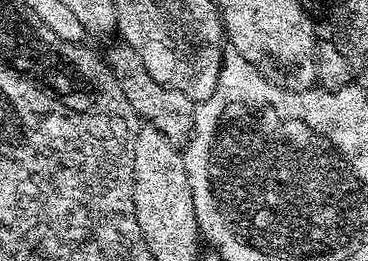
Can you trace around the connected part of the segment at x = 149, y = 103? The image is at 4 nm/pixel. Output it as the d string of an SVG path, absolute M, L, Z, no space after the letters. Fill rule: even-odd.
M123 40L116 43L106 53L108 67L114 72L126 100L130 100L130 108L134 108L137 118L141 123L158 128L162 136L166 136L174 144L187 143L192 136L192 112L194 103L182 92L178 92L173 86L158 84L144 71L142 60L134 48L130 48Z

